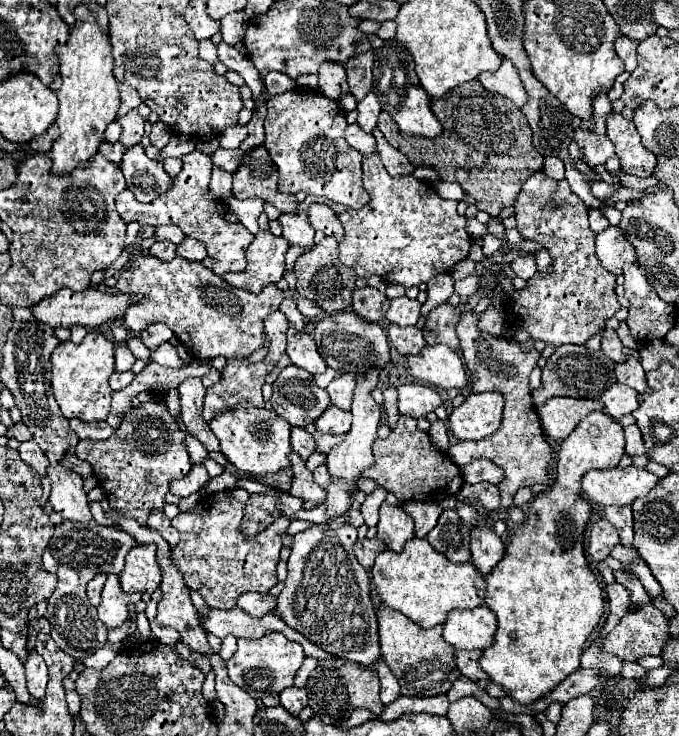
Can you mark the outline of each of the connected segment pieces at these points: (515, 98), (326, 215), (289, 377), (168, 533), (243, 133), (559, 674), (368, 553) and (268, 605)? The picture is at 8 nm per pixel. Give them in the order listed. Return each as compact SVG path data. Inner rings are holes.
M503 59L503 65L495 73L479 75L479 81L487 91L511 99L513 103L517 103L517 107L523 107L527 103L527 93L523 89L519 73L507 59Z
M313 203L313 205L309 207L309 221L311 221L311 225L313 225L317 231L323 231L325 235L333 235L337 241L341 241L343 235L345 235L343 225L341 225L339 219L337 219L337 213L335 213L329 205Z
M289 365L273 383L271 405L287 423L305 427L307 423L313 423L331 405L331 401L327 391L315 385L311 373Z
M151 511L149 519L147 519L147 525L149 525L151 529L159 531L159 533L167 539L167 543L169 543L171 547L175 547L175 545L179 543L179 533L171 527L171 521L169 521L161 511Z
M235 125L235 127L227 127L221 135L219 135L219 143L223 149L237 149L247 137L247 127Z
M595 411L595 413L589 413L587 417L583 417L583 419L579 421L579 425L573 429L573 433L571 433L567 439L563 439L563 443L561 443L559 457L557 457L557 471L559 471L559 473L557 473L557 479L555 479L553 487L549 487L549 491L539 493L539 495L533 499L533 503L531 503L531 507L529 507L529 515L527 515L527 519L523 521L523 525L511 535L503 559L501 559L501 561L493 567L493 571L485 577L485 581L487 581L485 605L497 615L499 625L497 625L497 633L495 633L495 643L493 643L489 649L483 651L481 669L489 675L489 679L491 679L493 683L501 685L501 687L507 691L507 695L509 695L511 699L519 701L519 703L533 703L533 701L541 699L543 695L547 695L549 691L553 691L567 675L571 675L573 671L577 671L577 669L579 669L579 657L581 657L581 653L583 653L585 641L589 639L589 635L593 633L593 629L599 625L599 619L601 619L601 615L603 615L603 589L601 589L601 585L599 585L599 581L597 581L597 575L589 569L589 563L587 563L585 551L583 551L583 535L585 535L585 527L587 527L589 517L591 517L591 503L589 503L589 501L583 497L583 493L581 493L581 477L583 477L587 471L591 471L591 469L611 469L611 467L617 467L623 455L625 455L625 437L623 437L623 427L621 427L617 421L613 421L609 415L605 415L605 413L601 413L601 411Z
M363 539L363 541L357 541L357 543L355 543L353 553L355 553L357 561L359 561L365 569L371 569L377 553L381 553L381 551L385 551L385 549L387 549L387 545L385 545L381 539Z
M243 593L237 599L237 607L241 607L243 611L247 611L253 617L263 617L267 613L271 613L277 607L277 601L273 595L261 595L261 593Z

